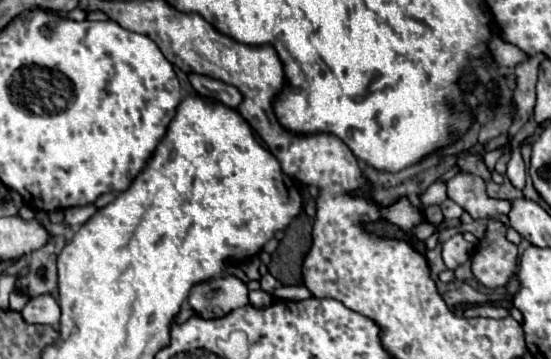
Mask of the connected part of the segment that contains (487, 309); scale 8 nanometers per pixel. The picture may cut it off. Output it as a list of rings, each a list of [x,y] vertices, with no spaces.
[[[483,304],[467,308],[464,312],[466,318],[485,317],[500,319],[509,315],[509,311],[500,305]]]

